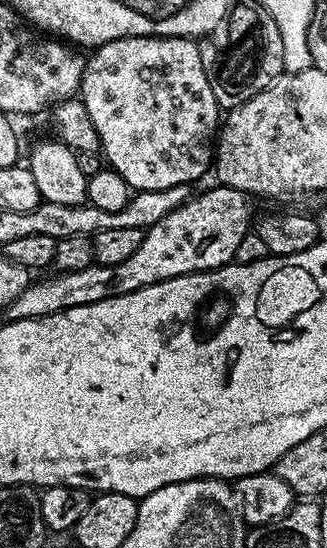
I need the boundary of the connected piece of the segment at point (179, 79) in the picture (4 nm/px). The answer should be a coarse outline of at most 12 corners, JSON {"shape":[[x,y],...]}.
{"shape":[[186,36],[85,59],[78,99],[138,192],[195,185],[222,109]]}

